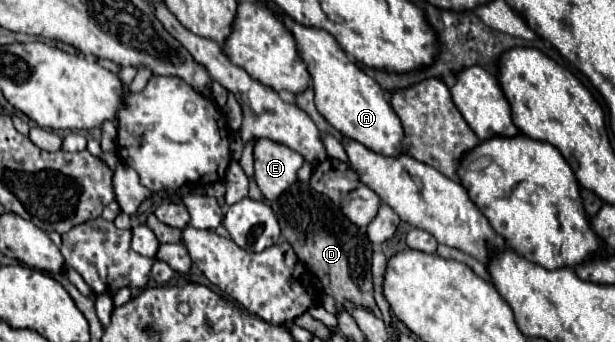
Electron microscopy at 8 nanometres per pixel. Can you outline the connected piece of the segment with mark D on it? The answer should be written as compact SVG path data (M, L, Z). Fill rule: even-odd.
M293 183L289 191L279 197L279 205L281 237L295 249L297 257L309 267L309 271L319 277L325 293L345 309L365 307L381 317L381 311L373 299L373 247L371 241L367 241L367 235L357 225L353 225L329 197L313 191L305 183Z

